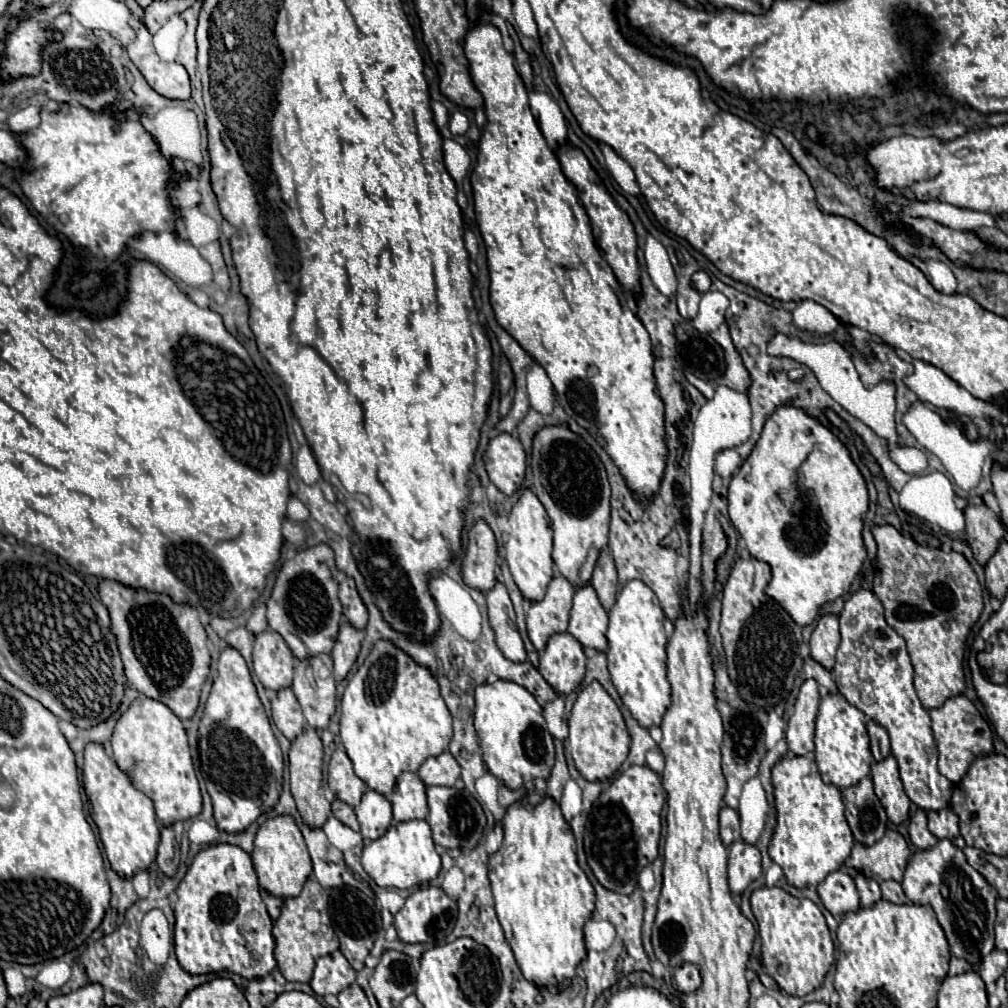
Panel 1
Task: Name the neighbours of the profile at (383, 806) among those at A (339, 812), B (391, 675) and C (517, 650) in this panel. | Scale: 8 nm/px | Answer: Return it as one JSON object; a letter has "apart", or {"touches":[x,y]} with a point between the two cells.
{"A":{"touches":[357,820]},"B":{"touches":[378,792]},"C":"apart"}

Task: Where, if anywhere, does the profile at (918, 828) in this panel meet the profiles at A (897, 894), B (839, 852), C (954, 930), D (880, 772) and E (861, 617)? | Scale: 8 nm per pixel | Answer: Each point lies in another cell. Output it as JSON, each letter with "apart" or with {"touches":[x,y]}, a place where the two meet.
{"A":"apart","B":"apart","C":{"touches":[927,847]},"D":{"touches":[909,814]},"E":{"touches":[921,809]}}

